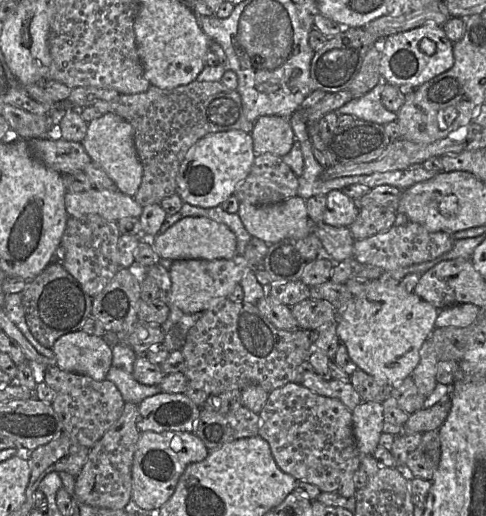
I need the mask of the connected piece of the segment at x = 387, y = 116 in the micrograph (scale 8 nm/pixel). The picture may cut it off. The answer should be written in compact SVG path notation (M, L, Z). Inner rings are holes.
M381 80L372 90L361 97L353 98L335 112L338 115L352 115L355 119L385 125L397 121L397 114L387 110L382 101L381 93L385 81Z

